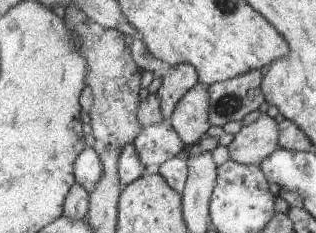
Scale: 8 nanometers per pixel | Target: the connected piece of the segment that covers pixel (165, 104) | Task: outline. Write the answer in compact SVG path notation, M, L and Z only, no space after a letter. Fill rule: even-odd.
M189 63L171 66L163 76L162 84L157 91L161 96L163 117L169 122L172 120L177 105L181 99L200 83L199 71Z

